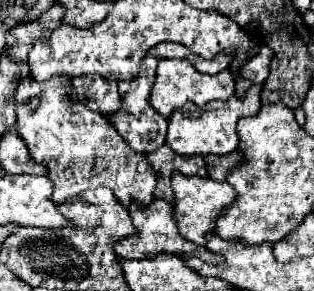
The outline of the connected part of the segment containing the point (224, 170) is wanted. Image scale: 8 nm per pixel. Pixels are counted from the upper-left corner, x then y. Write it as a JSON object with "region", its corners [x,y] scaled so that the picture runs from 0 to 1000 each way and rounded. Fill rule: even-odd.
{"region":[[[755,515],[755,522],[736,522],[723,536],[653,536],[653,557],[659,557],[666,605],[691,625],[710,625],[742,577],[774,564],[774,522]]]}

